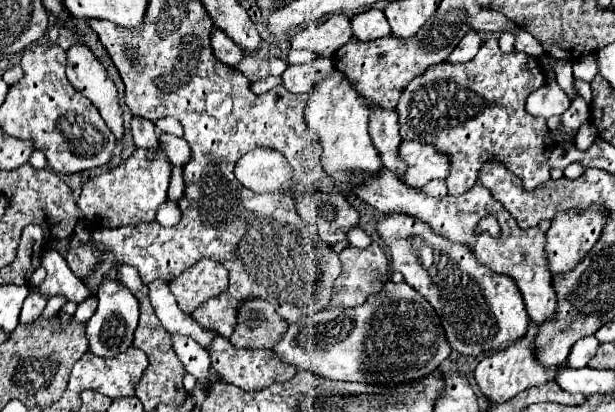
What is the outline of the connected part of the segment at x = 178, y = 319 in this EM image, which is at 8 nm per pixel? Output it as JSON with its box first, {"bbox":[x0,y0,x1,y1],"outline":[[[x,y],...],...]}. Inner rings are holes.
{"bbox":[148,278,216,348],"outline":[[[158,278],[156,282],[150,282],[148,288],[150,288],[152,308],[168,332],[182,332],[182,334],[194,338],[204,348],[208,348],[212,344],[212,338],[216,338],[216,332],[202,328],[200,324],[196,324],[192,320],[192,316],[182,312],[164,280]]]}

